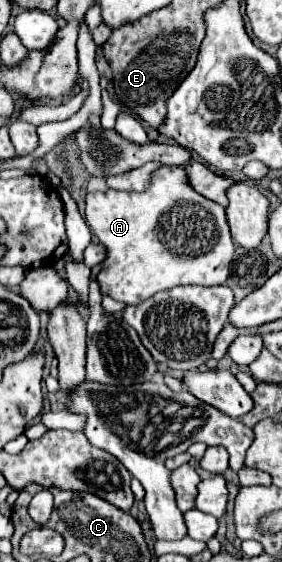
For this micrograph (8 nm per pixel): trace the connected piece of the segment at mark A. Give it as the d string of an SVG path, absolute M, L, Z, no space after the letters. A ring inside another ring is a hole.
M180 166L158 168L144 192L120 192L112 188L88 192L86 222L108 250L108 258L98 274L102 294L110 294L122 304L140 304L156 292L180 284L224 286L230 278L230 262L236 248L224 206L198 194ZM176 204L180 206L180 254L166 250L160 234L160 216Z

